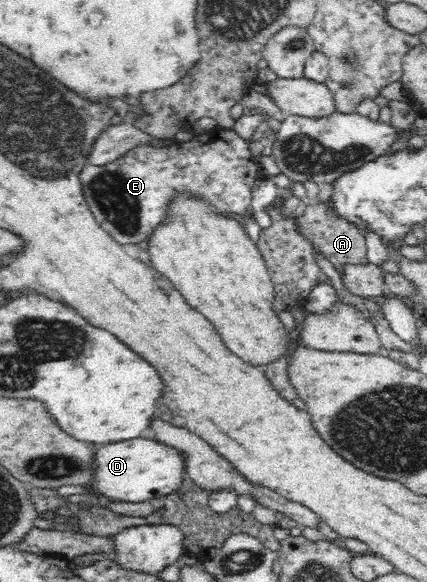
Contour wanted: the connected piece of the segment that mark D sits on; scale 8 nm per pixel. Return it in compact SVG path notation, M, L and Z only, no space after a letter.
M137 437L135 439L125 439L117 443L102 444L96 453L96 478L93 479L92 487L94 492L89 495L100 497L104 495L111 500L138 502L162 498L171 492L179 489L187 475L187 456L184 451L179 450L169 444L162 443L157 439L145 439Z

